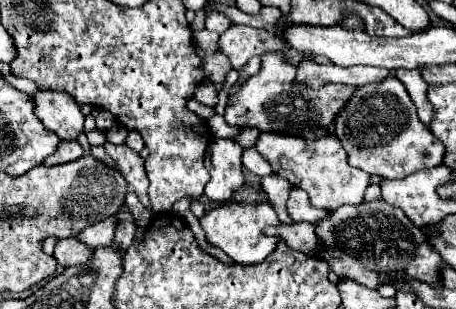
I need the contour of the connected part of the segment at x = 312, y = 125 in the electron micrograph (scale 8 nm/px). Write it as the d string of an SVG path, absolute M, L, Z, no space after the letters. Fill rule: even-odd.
M267 53L263 55L261 71L247 79L241 89L229 97L229 105L225 109L225 121L229 125L239 127L259 127L261 131L279 131L291 135L319 137L319 133L331 131L331 117L339 113L343 101L351 97L355 87L345 85L325 85L323 89L303 89L303 85L295 85L295 67L291 67L285 59L289 55L283 53Z

